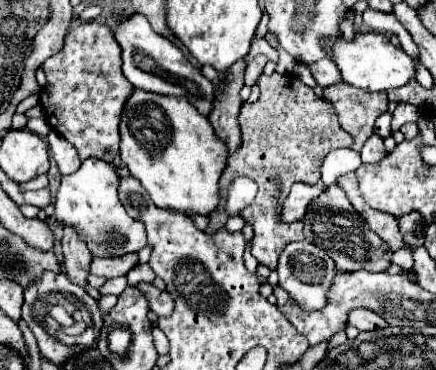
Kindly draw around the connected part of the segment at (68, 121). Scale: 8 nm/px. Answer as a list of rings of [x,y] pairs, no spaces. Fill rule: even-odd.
[[[98,21],[76,23],[66,35],[62,51],[48,57],[42,65],[48,79],[46,87],[40,91],[40,105],[44,109],[44,117],[58,135],[62,135],[68,143],[76,147],[80,159],[96,157],[102,161],[114,161],[114,157],[118,155],[120,113],[124,109],[126,99],[132,93],[132,85],[122,75],[120,65],[122,65],[120,45],[116,45],[112,29],[106,23],[98,23]]]

